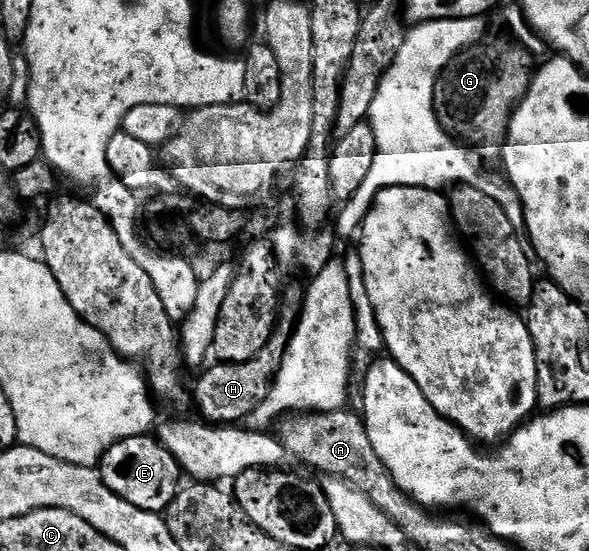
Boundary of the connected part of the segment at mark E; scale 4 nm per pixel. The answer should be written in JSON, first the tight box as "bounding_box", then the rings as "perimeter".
{"bounding_box":[98,434,182,513],"perimeter":[[[152,434],[131,436],[112,444],[100,460],[98,471],[106,486],[110,486],[118,498],[126,498],[130,506],[138,506],[147,512],[167,513],[182,484],[180,464],[174,454],[170,454],[170,450],[166,450],[166,446]]]}

